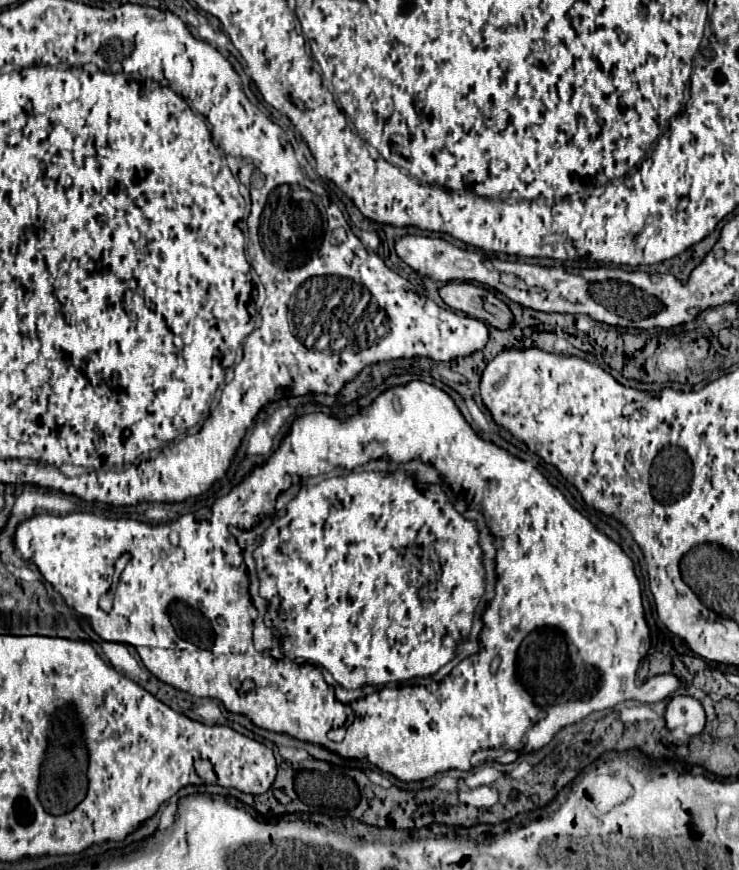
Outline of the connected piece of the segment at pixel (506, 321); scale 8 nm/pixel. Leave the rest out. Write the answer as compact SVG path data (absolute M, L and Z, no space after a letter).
M447 283L441 289L441 297L449 307L493 325L495 329L507 331L513 325L511 309L485 287L473 283Z

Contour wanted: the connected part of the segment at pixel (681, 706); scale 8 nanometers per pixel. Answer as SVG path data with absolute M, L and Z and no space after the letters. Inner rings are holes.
M679 695L669 701L665 719L667 719L669 729L685 727L687 735L697 735L705 727L705 711L701 703L687 695Z

